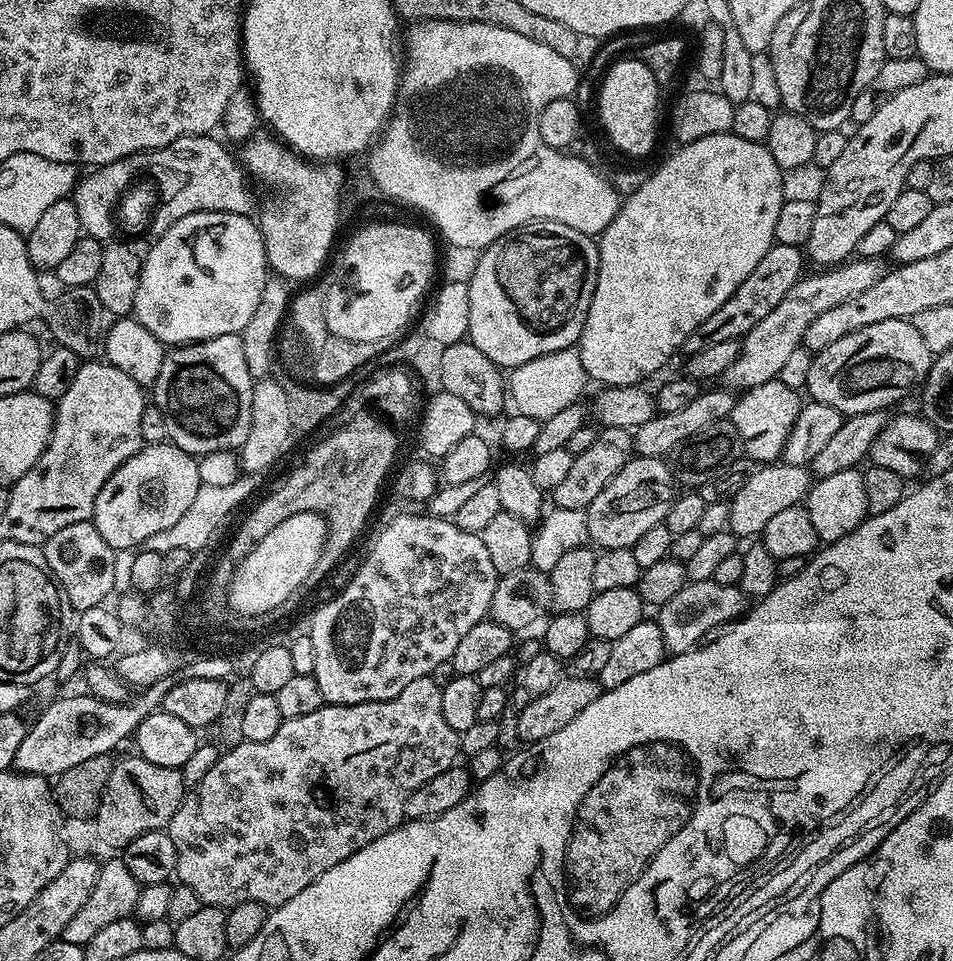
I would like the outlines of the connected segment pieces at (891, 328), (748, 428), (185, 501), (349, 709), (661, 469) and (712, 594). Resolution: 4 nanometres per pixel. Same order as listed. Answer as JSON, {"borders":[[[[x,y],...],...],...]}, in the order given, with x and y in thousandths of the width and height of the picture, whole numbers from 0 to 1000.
{"borders":[[[[953,333],[917,335],[917,339],[905,339],[905,343],[896,343],[896,348],[879,352],[879,356],[853,369],[846,408],[852,416],[875,422],[875,427],[885,429],[887,434],[932,427],[935,426],[935,420],[942,419],[960,400],[962,403],[971,395],[978,383],[979,374],[980,367],[972,364],[972,356],[967,356],[963,343],[959,343]]],[[[817,393],[808,398],[800,398],[800,402],[782,404],[772,413],[772,421],[766,434],[768,442],[774,447],[774,456],[779,456],[781,461],[781,475],[786,479],[792,479],[799,484],[805,485],[811,481],[817,480],[823,472],[823,463],[827,461],[827,455],[830,454],[832,445],[835,444],[835,438],[839,436],[839,427],[842,424],[841,409],[836,405],[822,400]]],[[[179,460],[155,462],[132,477],[132,481],[128,481],[128,485],[115,493],[111,506],[103,510],[95,540],[103,556],[111,560],[116,570],[143,572],[159,556],[183,547],[183,543],[187,543],[187,539],[199,531],[204,514],[208,514],[212,507],[210,487],[206,483],[209,483],[207,476]]],[[[453,703],[434,706],[434,710],[430,710],[422,722],[408,728],[383,733],[341,733],[329,739],[329,743],[298,749],[296,755],[292,755],[292,764],[288,764],[288,768],[279,772],[257,770],[256,773],[238,779],[231,791],[225,793],[225,801],[220,801],[220,805],[216,805],[216,810],[212,810],[212,814],[205,816],[194,827],[174,863],[183,876],[188,919],[199,922],[199,926],[208,930],[211,942],[236,947],[254,939],[271,939],[282,947],[304,939],[304,934],[308,934],[308,930],[317,930],[317,926],[321,926],[329,914],[338,914],[346,901],[355,901],[355,897],[367,893],[367,889],[380,884],[380,880],[388,880],[392,872],[401,872],[401,868],[425,856],[424,844],[430,826],[434,826],[439,818],[447,818],[447,814],[464,805],[464,801],[472,801],[480,794],[478,786],[483,787],[484,783],[484,763],[472,760],[468,752],[468,747],[464,744],[464,712]]],[[[664,473],[640,498],[639,504],[615,530],[617,561],[626,571],[663,570],[682,547],[690,547],[701,538],[707,519],[707,496],[700,478]]],[[[728,604],[718,609],[703,626],[692,630],[690,648],[702,680],[724,678],[740,665],[742,658],[759,655],[778,644],[783,637],[783,621],[773,610],[758,610],[746,604]]]]}

